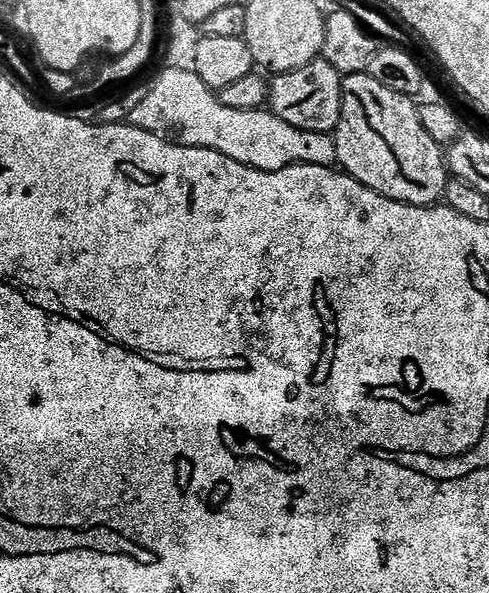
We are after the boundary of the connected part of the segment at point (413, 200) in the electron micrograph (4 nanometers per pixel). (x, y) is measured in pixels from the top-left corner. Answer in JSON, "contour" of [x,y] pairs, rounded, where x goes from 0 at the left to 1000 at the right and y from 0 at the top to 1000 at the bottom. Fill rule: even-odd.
{"contour":[[[751,121],[703,126],[697,133],[697,194],[685,221],[689,270],[703,292],[800,337],[834,347],[892,347],[908,336],[910,314],[922,295],[904,248],[873,229],[873,216],[865,216],[853,182],[855,174],[838,160],[800,155],[800,148],[775,142],[775,135]]]}

